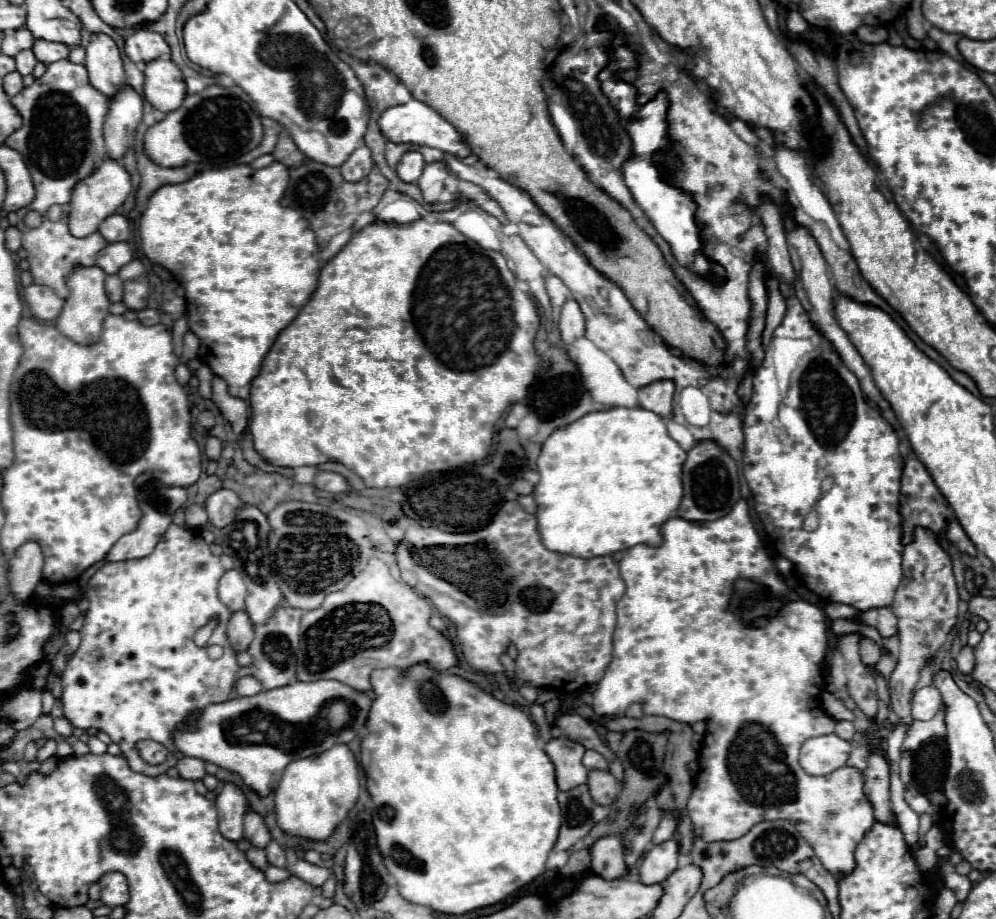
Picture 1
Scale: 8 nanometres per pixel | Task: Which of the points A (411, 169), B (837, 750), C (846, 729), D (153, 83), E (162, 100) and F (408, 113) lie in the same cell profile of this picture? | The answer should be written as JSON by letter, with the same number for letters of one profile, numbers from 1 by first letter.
{"A":1,"B":2,"C":3,"D":4,"E":4,"F":5}

